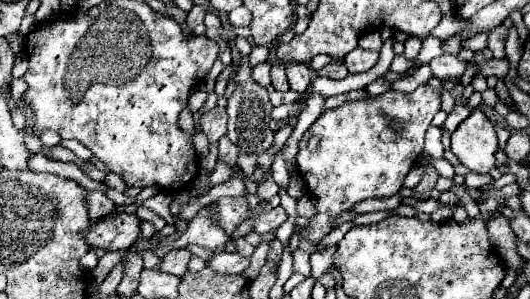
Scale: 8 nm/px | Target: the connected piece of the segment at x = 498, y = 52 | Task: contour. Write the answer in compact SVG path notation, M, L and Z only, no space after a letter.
M498 26L496 30L490 30L488 48L494 52L494 56L506 56L506 50L504 50L506 38L508 38L508 30L504 26Z

